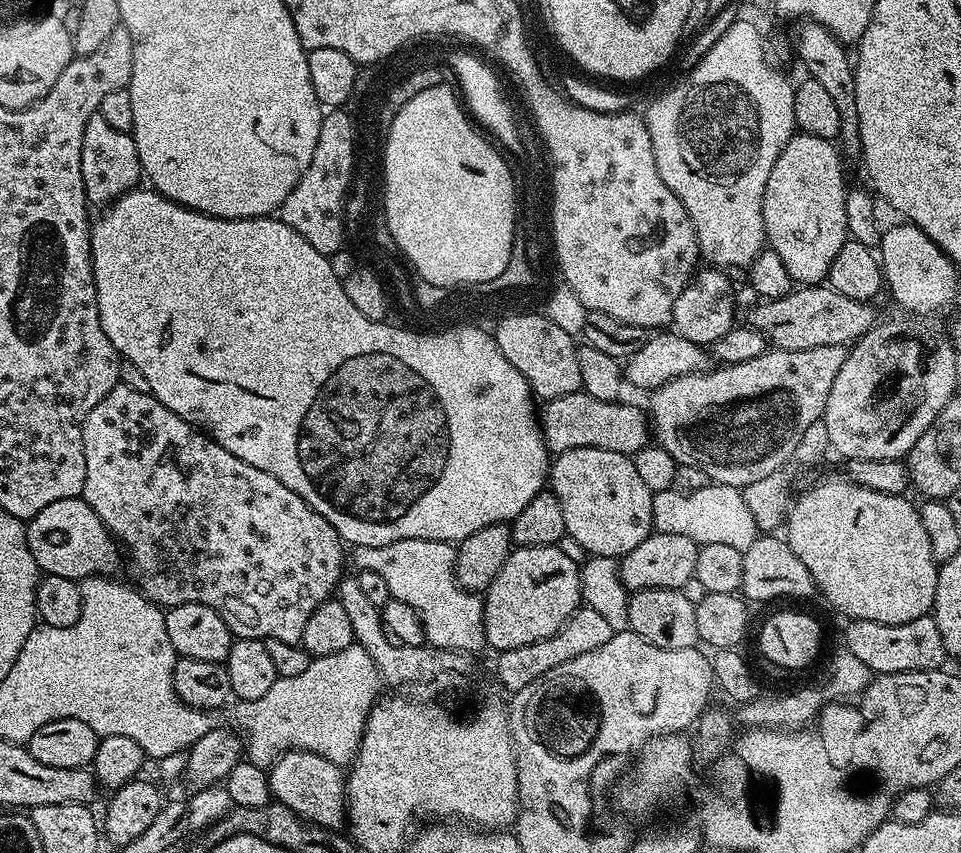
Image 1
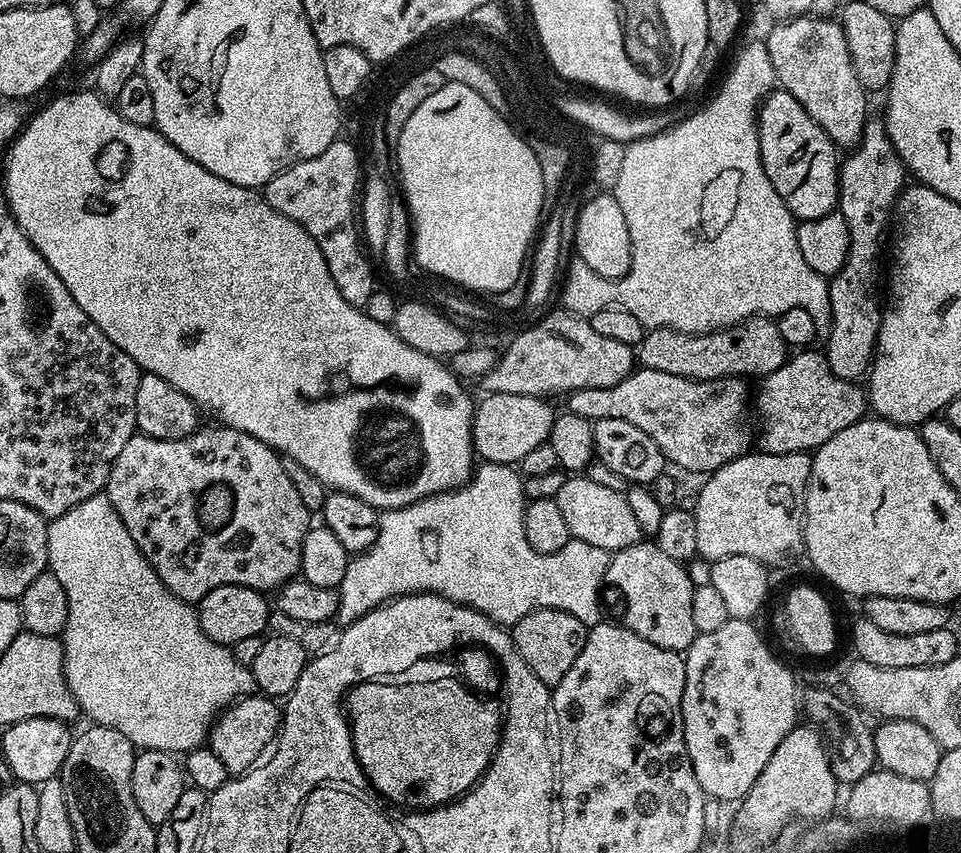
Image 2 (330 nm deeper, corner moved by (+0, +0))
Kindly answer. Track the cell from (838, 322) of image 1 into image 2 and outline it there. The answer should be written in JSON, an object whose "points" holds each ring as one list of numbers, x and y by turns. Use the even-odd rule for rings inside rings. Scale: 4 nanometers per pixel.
{"points":[[752,316,749,320,742,321,741,324,731,324,729,328,699,334,679,332,673,328,650,328,645,331,642,342,636,345,634,351,639,367,662,370,662,374,678,374,678,378,690,378,691,380,717,380,727,376,763,378,781,368,790,355,788,344,782,342,782,334,778,334,775,319,766,316]]}

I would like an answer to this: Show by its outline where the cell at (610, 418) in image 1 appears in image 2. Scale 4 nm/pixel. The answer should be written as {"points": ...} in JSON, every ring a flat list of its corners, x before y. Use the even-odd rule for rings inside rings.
{"points":[[489,392,483,398,485,400,475,405,472,414,472,447,481,461,516,466,530,450,534,450,534,446,546,443,554,419,554,411,547,399,497,392]]}

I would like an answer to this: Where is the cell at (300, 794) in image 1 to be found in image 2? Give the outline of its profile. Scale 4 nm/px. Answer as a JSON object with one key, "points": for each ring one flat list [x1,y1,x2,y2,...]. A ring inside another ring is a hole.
{"points":[[263,694,242,696,217,716,208,734,207,747,212,748,214,754,218,754,218,758,233,777,242,776,257,767,265,753,273,747,280,731,281,715,281,705,275,699]]}

